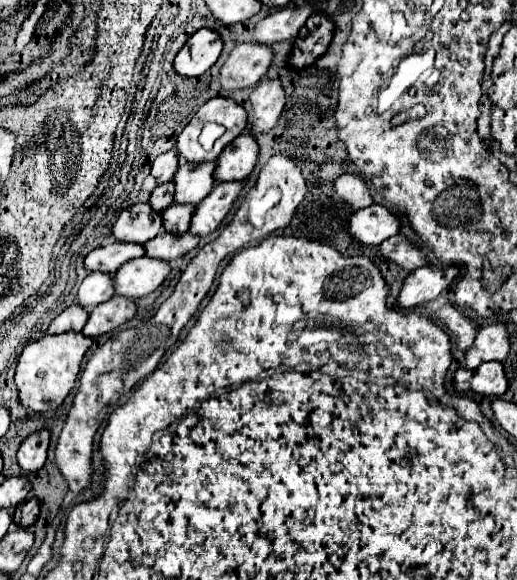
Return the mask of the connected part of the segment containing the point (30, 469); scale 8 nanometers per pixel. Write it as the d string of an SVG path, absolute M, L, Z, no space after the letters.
M49 431L33 433L23 441L23 445L17 451L17 461L23 473L37 473L45 459L47 459L47 445L49 445Z

